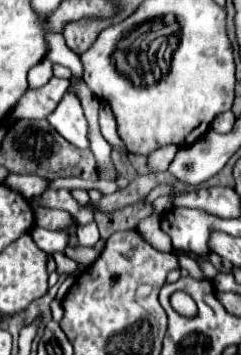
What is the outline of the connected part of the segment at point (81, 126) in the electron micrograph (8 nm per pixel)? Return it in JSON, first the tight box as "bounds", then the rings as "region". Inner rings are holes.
{"bounds":[48,87,90,149],"region":[[[68,87],[68,91],[64,93],[58,107],[48,115],[48,123],[72,145],[76,145],[80,149],[90,147],[86,119],[84,119],[82,107],[80,107],[80,99],[72,87]]]}

